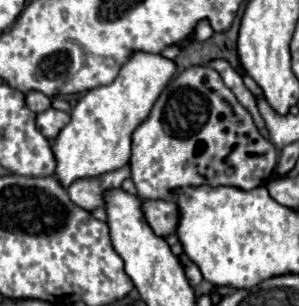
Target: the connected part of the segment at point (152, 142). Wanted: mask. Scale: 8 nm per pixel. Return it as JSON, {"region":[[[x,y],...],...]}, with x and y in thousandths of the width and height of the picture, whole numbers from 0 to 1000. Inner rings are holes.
{"region":[[[639,216],[585,255],[572,288],[538,301],[492,392],[452,418],[431,542],[465,647],[572,654],[572,621],[592,608],[753,601],[846,621],[900,588],[920,529],[920,477],[866,438],[839,373],[786,327],[732,235]],[[672,366],[692,373],[686,399]]]}

